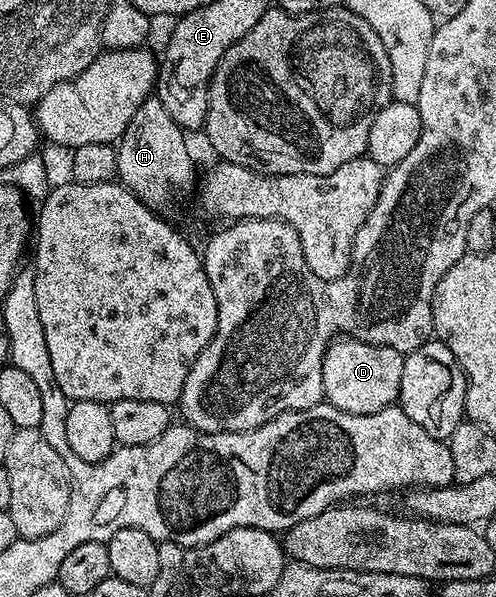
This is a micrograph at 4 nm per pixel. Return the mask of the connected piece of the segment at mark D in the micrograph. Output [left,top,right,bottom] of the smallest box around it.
[323,338,404,416]

